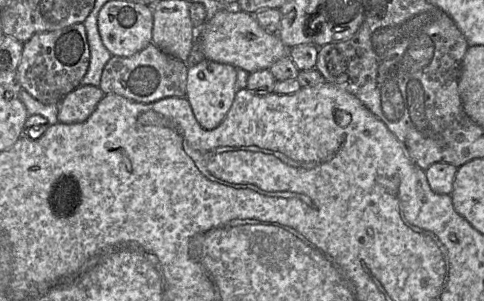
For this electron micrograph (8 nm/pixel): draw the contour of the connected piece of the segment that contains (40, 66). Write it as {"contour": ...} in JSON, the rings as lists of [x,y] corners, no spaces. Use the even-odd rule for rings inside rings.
{"contour":[[[83,23],[35,34],[24,43],[22,58],[17,67],[22,89],[43,104],[58,105],[67,94],[81,85],[89,68],[90,57],[87,30]]]}

